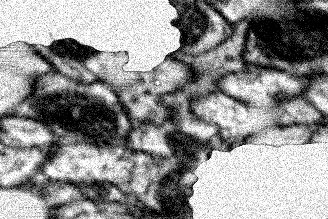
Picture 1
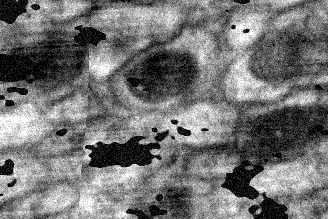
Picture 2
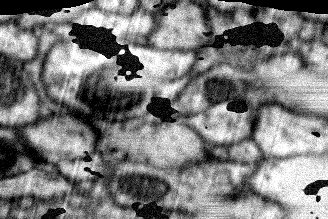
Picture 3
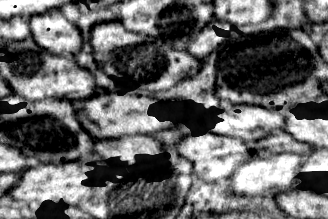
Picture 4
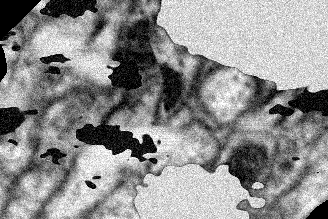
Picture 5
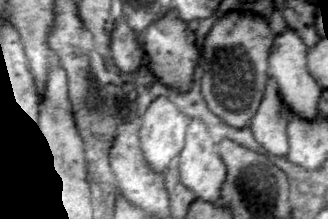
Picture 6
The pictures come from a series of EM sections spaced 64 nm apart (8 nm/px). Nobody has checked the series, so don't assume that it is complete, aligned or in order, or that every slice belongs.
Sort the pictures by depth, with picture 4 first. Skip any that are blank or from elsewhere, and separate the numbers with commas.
4, 1, 2, 6, 3, 5

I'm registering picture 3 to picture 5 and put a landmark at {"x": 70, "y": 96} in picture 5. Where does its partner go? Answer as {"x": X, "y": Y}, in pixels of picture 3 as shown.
{"x": 201, "y": 73}

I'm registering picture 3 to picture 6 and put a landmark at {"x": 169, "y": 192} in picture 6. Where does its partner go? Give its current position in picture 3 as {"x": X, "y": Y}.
{"x": 246, "y": 161}

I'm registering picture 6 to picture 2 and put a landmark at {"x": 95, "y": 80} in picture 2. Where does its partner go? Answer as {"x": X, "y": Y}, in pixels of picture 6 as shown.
{"x": 254, "y": 145}

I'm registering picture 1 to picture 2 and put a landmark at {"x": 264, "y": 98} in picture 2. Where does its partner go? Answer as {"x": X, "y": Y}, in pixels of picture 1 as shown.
{"x": 87, "y": 79}

